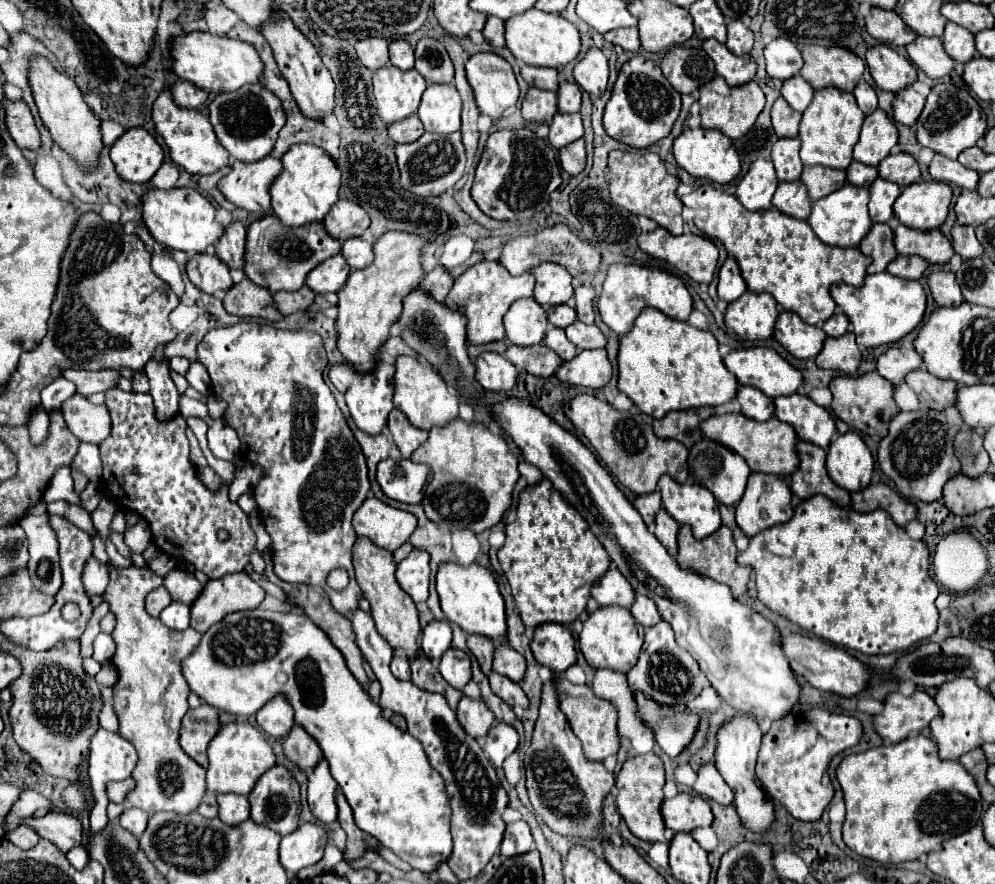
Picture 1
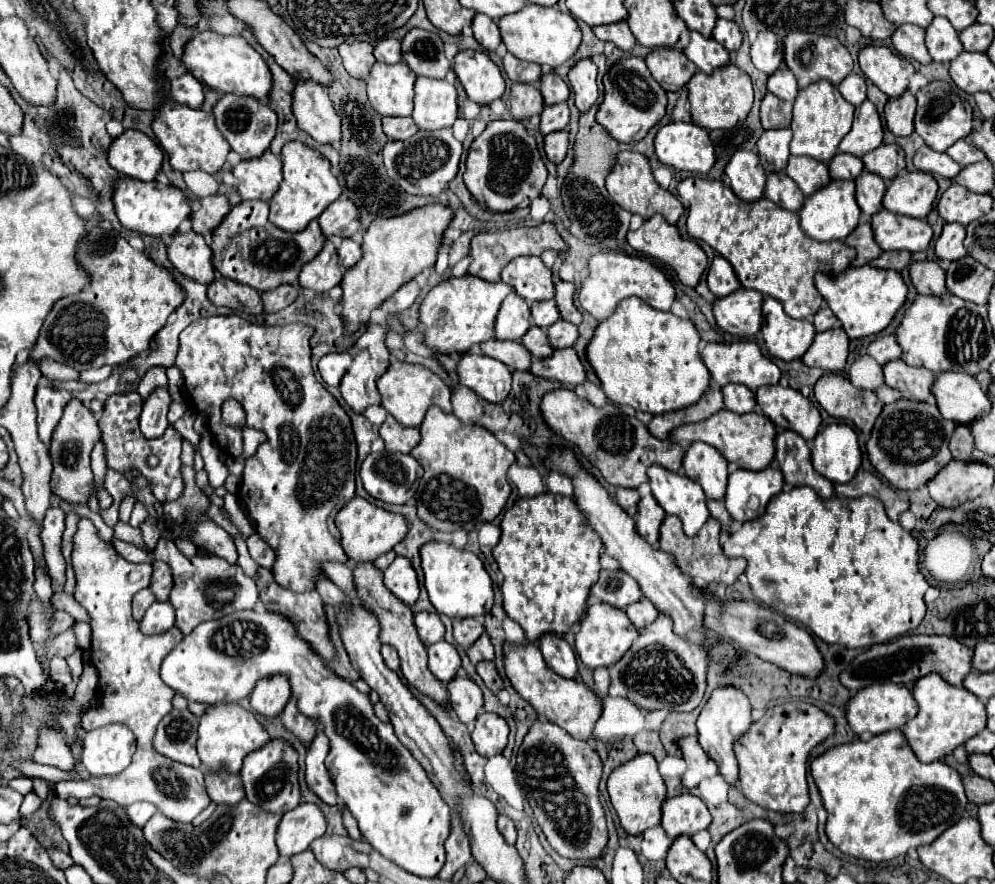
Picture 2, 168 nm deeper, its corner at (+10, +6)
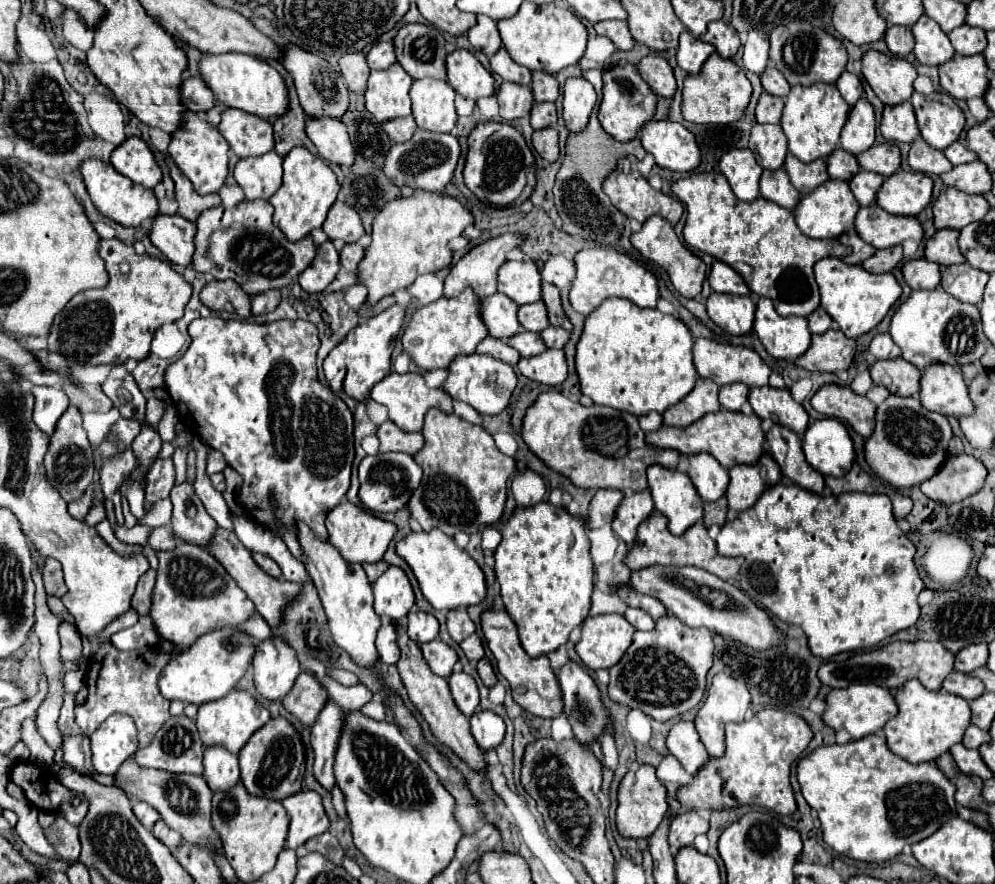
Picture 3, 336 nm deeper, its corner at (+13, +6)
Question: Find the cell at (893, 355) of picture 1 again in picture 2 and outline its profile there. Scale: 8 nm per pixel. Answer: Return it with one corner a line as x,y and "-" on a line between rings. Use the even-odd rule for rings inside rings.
882,336
878,340
874,340
870,346
868,346
868,354
880,364
888,364
892,360
898,360
902,356
902,348
900,344
896,342
894,336

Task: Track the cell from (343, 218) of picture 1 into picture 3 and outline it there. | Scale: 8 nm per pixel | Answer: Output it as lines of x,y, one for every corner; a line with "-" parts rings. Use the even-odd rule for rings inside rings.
335,202
331,206
323,230
329,236
329,240
341,240
341,242
357,242
365,234
359,214
351,206
341,202

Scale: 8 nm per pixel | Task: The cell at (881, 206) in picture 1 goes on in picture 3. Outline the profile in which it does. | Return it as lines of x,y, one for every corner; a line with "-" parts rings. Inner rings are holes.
859,170
853,180
849,182
849,188
851,192
855,194
857,202
861,206
869,206
875,202
875,196
877,196
877,190
881,188
883,184
883,176
879,174
873,174
873,172
867,172
867,170

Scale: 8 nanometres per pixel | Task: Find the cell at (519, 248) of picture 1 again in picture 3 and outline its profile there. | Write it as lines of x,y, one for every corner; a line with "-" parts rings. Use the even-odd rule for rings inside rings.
503,234
497,236
493,240
487,240
481,246
475,246
471,252
467,252
449,272
449,276
445,278
445,290
443,296
445,298
453,298
459,292
463,292
465,288
471,288
475,292
477,298
487,298
491,294
495,294
497,290
497,270
499,266
505,262
505,254
513,248
517,248
521,244
521,236
519,234

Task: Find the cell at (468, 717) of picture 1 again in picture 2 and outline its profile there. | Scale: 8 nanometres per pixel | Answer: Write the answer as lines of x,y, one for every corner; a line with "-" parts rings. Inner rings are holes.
454,678
448,684
448,696
450,696
450,706
454,714
464,724
474,722
478,716
478,710
484,706
482,690
470,678

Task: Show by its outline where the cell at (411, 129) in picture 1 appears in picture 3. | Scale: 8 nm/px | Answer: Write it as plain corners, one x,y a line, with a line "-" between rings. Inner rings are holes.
405,116
405,118
397,118
397,120
389,120
383,124
383,130
387,132
387,136
393,142
407,142
411,140
411,136
417,130
417,124
413,120
413,116

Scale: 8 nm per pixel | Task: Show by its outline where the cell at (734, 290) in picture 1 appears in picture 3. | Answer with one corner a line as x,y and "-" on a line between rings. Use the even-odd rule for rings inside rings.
715,260
709,272
709,284
715,292
729,292
729,294
739,294
739,296
751,296
749,286
745,280
725,262

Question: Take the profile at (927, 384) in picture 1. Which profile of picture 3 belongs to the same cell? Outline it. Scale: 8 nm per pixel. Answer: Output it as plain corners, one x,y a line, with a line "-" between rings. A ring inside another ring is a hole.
903,358
895,360
877,360
869,368
871,380
877,386
885,386
891,394
897,396
917,396
919,394
919,378
921,372
905,362

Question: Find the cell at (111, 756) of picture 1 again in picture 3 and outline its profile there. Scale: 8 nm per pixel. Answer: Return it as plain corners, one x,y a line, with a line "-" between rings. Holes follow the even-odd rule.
125,714
109,716
91,736
93,766
101,774
115,774
117,768
137,752
139,738
133,718

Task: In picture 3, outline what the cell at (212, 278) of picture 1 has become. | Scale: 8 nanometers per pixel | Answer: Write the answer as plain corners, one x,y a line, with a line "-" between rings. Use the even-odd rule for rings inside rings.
157,214
149,230
149,240
173,264
191,266
191,256
195,250
193,246
195,232
197,232
195,224
187,218
181,218
179,214
173,214
173,216

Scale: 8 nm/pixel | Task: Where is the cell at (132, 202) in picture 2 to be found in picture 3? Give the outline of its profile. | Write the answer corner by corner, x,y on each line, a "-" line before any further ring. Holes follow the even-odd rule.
87,158
79,164
79,174
83,176
83,182
87,186
87,192
95,208
109,220
123,224
123,226
139,226
143,220
151,220
157,216
159,206
157,206
153,190
147,190
143,186
129,182
129,178
121,176
111,164
97,160
97,158

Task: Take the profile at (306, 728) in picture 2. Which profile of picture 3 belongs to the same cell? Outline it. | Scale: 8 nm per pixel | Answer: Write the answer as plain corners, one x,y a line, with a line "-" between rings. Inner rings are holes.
301,672
299,678
295,680
295,686
283,698
283,704
305,726
313,726
313,722
317,720
319,712
323,710
327,698
329,698
327,690
319,684
315,674

